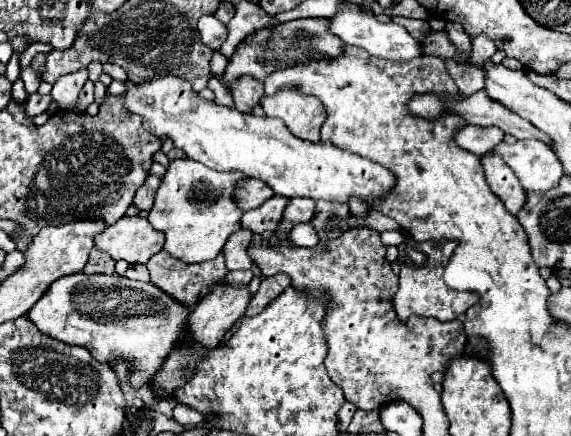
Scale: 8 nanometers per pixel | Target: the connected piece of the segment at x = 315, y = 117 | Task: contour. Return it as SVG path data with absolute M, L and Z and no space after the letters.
M285 85L283 89L279 89L279 93L263 95L261 107L265 115L279 117L295 137L319 141L325 113L323 103L317 97L299 93L295 85Z

